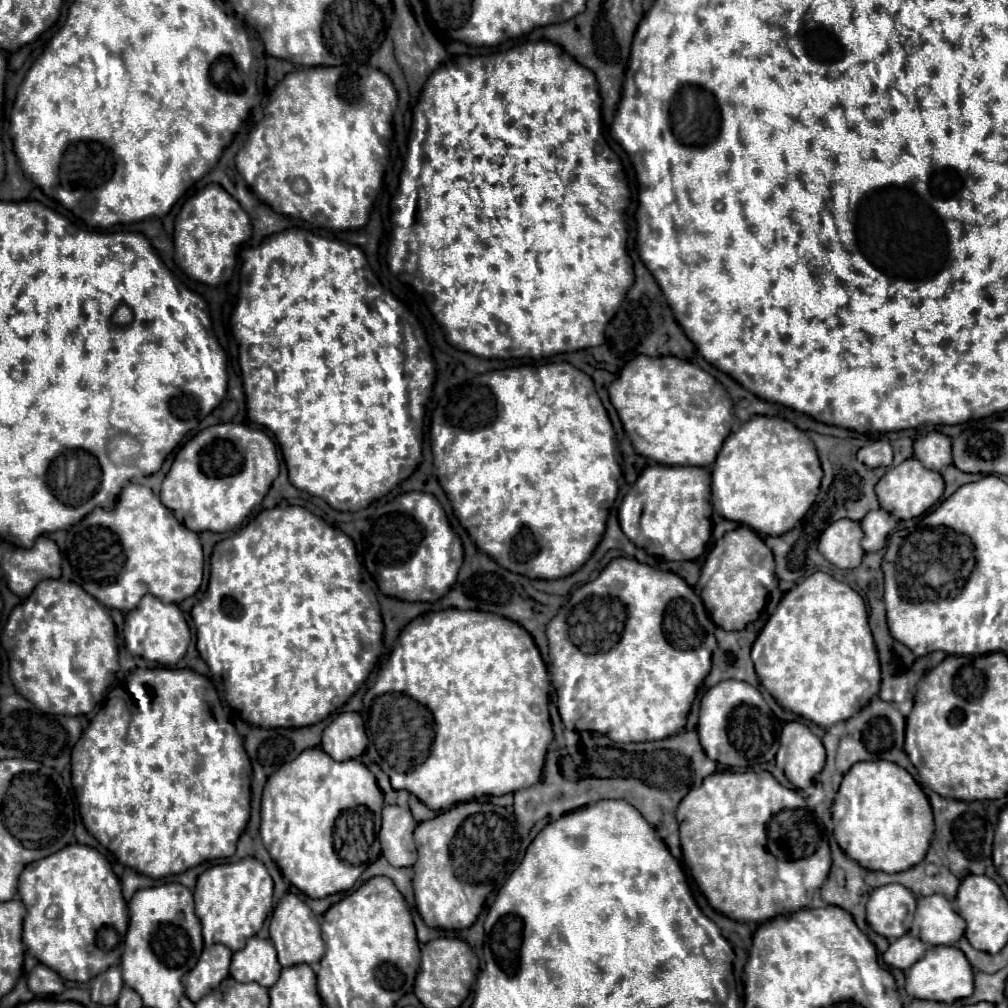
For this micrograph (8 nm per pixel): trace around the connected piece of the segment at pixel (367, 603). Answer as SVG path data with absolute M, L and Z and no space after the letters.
M301 506L263 510L237 534L221 540L213 548L211 576L209 576L205 598L202 598L191 610L195 628L197 628L197 650L201 658L207 662L207 666L211 668L211 672L223 678L225 698L229 706L239 712L247 724L261 726L261 728L313 726L325 720L331 712L339 710L365 682L365 678L369 676L369 672L373 670L373 666L376 665L383 651L383 620L381 620L381 612L375 595L362 581L361 566L353 540L345 532L329 526L325 520L317 518L307 508L301 508Z

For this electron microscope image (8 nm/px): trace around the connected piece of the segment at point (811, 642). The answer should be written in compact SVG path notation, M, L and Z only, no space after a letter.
M815 572L801 584L791 588L779 602L775 614L767 620L757 636L751 658L761 684L789 712L815 722L821 728L831 728L857 714L871 698L877 696L881 684L879 656L867 622L863 598L847 584L825 572Z

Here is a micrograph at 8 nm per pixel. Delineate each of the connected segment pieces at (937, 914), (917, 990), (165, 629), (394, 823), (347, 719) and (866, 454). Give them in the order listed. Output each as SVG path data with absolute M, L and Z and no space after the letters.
M941 894L917 900L915 924L921 930L919 938L927 944L955 944L965 932L965 920Z
M931 946L927 954L905 972L907 976L907 994L919 1000L937 1000L937 1002L955 1002L973 994L973 968L965 954L955 946Z
M145 594L141 604L137 606L137 610L131 610L129 614L125 614L125 642L127 642L127 650L133 656L141 656L145 660L157 662L161 666L169 666L173 668L187 652L187 646L191 642L191 632L189 626L179 610L177 604L165 604L159 598Z
M385 806L383 824L379 832L381 852L393 866L413 866L417 860L417 848L413 842L413 832L417 822L409 808Z
M359 712L339 714L325 730L321 748L337 762L359 758L367 748L365 722Z
M875 440L857 452L857 460L861 460L869 468L889 466L893 462L891 444L887 440Z

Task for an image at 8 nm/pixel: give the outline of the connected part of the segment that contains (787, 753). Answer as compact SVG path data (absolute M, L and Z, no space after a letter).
M798 721L786 722L778 740L776 765L784 768L787 780L795 788L809 788L815 774L825 766L825 748L821 740Z

